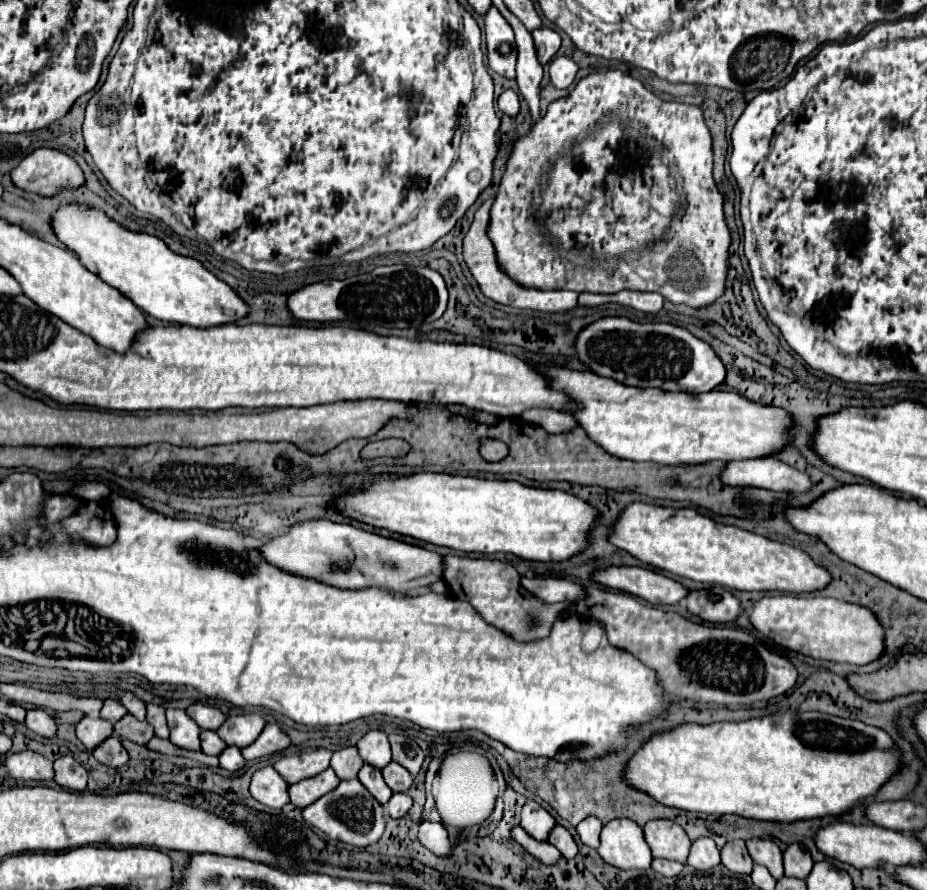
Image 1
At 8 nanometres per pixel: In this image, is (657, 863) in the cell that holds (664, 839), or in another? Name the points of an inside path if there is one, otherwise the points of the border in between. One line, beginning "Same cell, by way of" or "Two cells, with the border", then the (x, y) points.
Two cells, with the border (653, 858), (665, 858), (668, 860), (681, 862), (683, 865)

